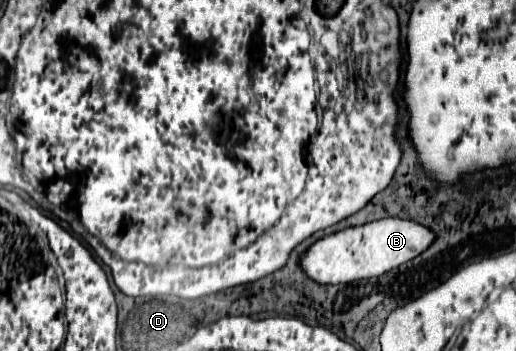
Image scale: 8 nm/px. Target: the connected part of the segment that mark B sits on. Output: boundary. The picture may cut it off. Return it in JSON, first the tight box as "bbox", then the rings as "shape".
{"bbox":[301,218,437,284],"shape":[[[383,218],[365,226],[345,228],[337,234],[317,240],[301,258],[301,268],[309,278],[319,284],[339,284],[361,278],[373,278],[423,254],[435,238],[437,234],[423,224],[401,218]]]}

